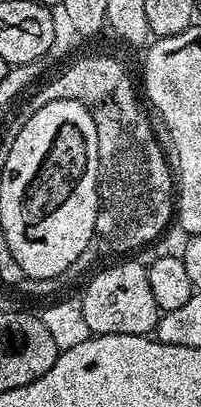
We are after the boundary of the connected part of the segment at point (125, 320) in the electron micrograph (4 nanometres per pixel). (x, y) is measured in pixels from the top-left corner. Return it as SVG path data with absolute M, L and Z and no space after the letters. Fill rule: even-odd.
M119 260L116 266L103 270L81 291L85 321L92 335L96 334L142 334L150 335L159 323L161 311L153 292L149 289L147 266L139 262Z

